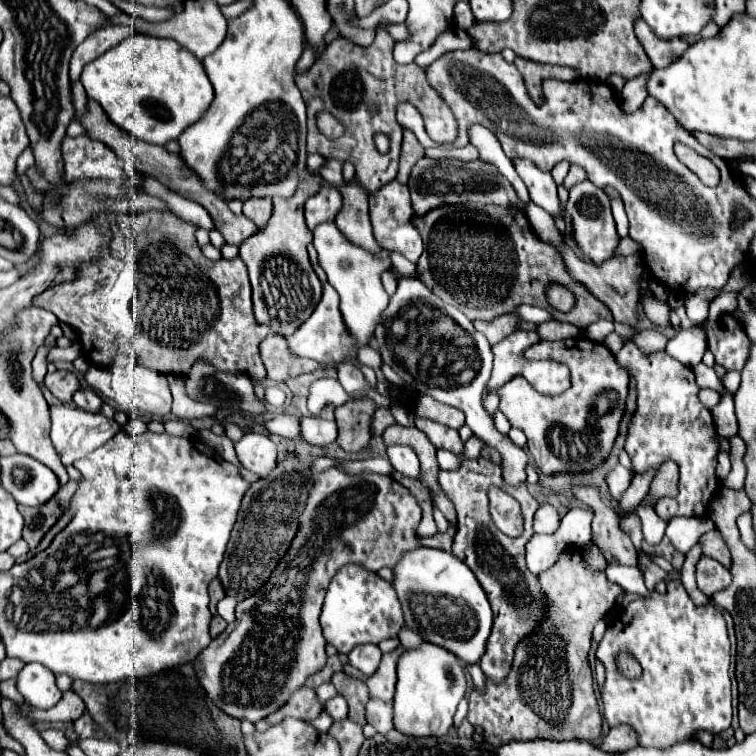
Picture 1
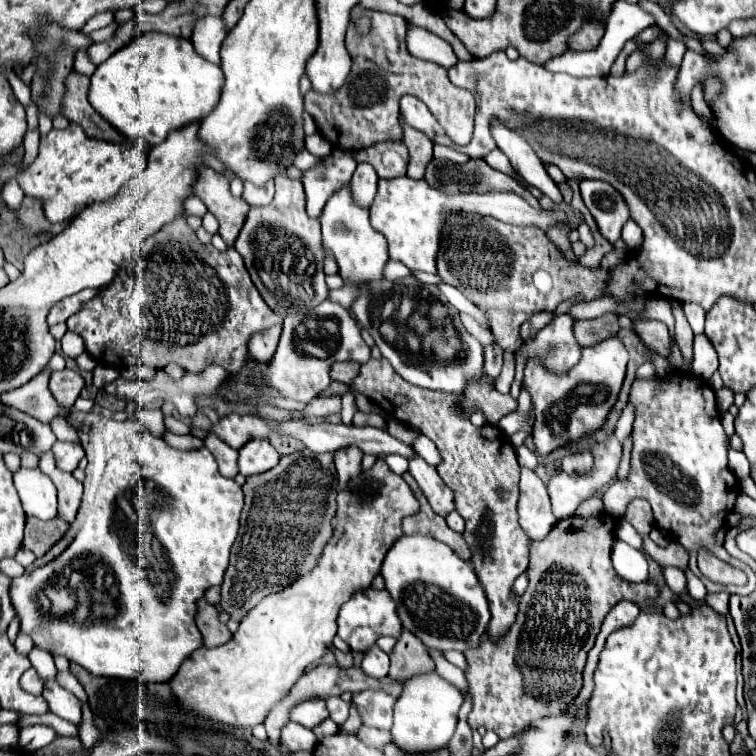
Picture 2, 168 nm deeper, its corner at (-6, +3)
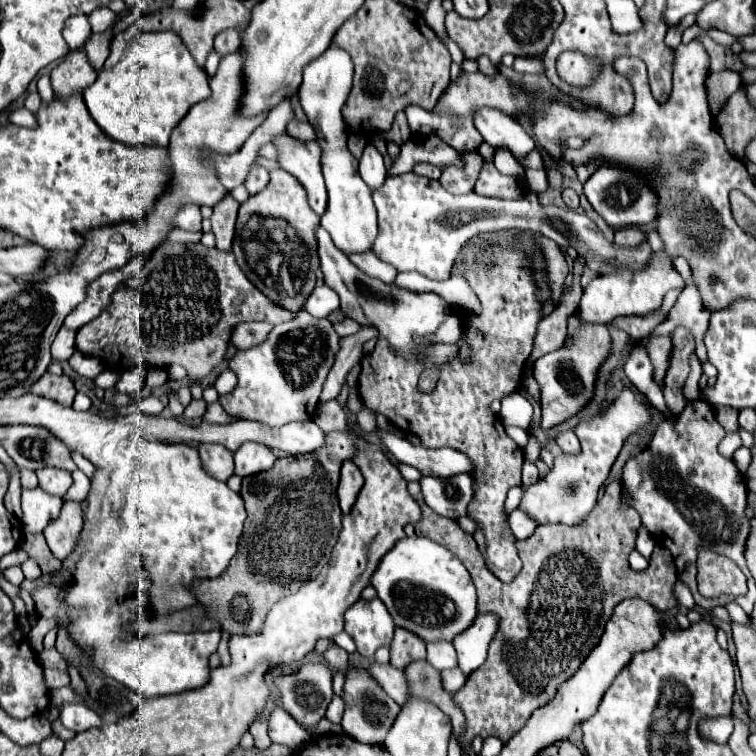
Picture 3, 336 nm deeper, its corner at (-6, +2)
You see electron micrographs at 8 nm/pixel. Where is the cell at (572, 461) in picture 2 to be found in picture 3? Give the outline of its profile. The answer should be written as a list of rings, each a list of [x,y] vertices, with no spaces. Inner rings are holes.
[[[564,431],[564,433],[560,433],[554,441],[558,443],[558,447],[560,447],[564,453],[578,453],[578,449],[580,449],[578,437],[576,437],[572,431]]]

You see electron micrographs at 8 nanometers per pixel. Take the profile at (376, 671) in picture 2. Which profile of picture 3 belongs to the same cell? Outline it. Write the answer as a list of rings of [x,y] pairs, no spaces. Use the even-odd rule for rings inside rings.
[[[374,663],[368,667],[372,677],[382,685],[382,689],[402,707],[410,699],[410,685],[406,679],[406,673],[400,669],[394,669],[392,665],[380,665]]]

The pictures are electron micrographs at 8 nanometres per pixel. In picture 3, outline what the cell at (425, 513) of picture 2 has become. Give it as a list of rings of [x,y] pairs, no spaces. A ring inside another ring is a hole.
[[[612,481],[604,497],[596,503],[588,519],[578,527],[564,527],[564,525],[540,525],[536,527],[534,535],[516,541],[518,555],[522,559],[522,571],[514,577],[510,583],[498,581],[494,573],[484,563],[484,557],[474,541],[472,535],[464,533],[456,521],[450,521],[446,517],[438,517],[424,501],[422,501],[422,489],[420,483],[408,483],[410,495],[418,501],[422,507],[422,519],[414,525],[406,525],[406,535],[410,537],[428,537],[448,551],[452,551],[462,565],[468,569],[476,593],[478,593],[478,613],[494,613],[498,615],[498,631],[494,639],[490,641],[488,659],[482,667],[478,667],[474,673],[468,675],[466,685],[454,693],[456,705],[460,705],[464,717],[466,717],[466,729],[462,735],[464,745],[470,745],[474,737],[498,737],[502,743],[510,741],[514,733],[526,725],[534,709],[546,705],[558,691],[560,683],[570,679],[582,661],[588,657],[588,653],[594,649],[594,645],[600,641],[600,635],[604,633],[604,625],[610,619],[614,607],[624,601],[626,597],[640,597],[658,607],[660,611],[670,611],[678,605],[674,597],[674,583],[676,583],[676,569],[674,561],[670,557],[670,551],[664,547],[656,547],[650,559],[650,565],[646,571],[632,571],[628,565],[628,555],[634,551],[636,533],[640,527],[640,517],[634,509],[620,505],[620,491],[622,483]]]

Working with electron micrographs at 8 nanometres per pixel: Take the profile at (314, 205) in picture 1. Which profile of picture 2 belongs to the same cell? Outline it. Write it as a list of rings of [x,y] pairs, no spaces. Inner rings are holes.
[[[334,148],[322,166],[304,172],[302,182],[306,190],[306,212],[310,218],[318,218],[330,196],[350,182],[354,168],[356,162],[352,154]]]

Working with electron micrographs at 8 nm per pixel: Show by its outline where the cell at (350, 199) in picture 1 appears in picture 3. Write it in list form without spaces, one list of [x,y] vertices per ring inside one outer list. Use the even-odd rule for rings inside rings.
[[[366,145],[362,157],[360,157],[360,175],[364,179],[364,183],[370,189],[378,189],[382,187],[384,179],[386,179],[386,171],[384,171],[384,161],[380,151],[374,145]]]

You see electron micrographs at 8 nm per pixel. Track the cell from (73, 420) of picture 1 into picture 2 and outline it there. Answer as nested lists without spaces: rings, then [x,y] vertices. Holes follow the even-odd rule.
[[[56,440],[56,444],[52,446],[52,452],[56,456],[58,468],[62,468],[66,472],[72,472],[78,466],[78,462],[86,456],[82,444],[76,444],[76,442],[60,442],[60,440]]]

